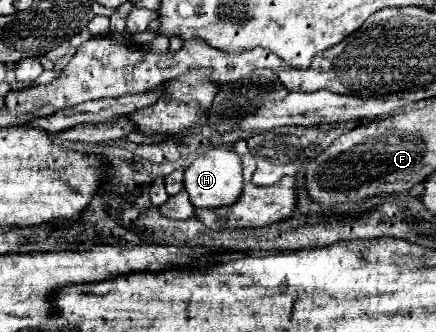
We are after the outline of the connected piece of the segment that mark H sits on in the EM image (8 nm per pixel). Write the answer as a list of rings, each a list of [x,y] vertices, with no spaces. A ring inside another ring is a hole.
[[[210,148],[200,154],[184,172],[184,190],[190,196],[194,208],[220,208],[234,204],[242,186],[242,160],[236,152],[226,148]]]

